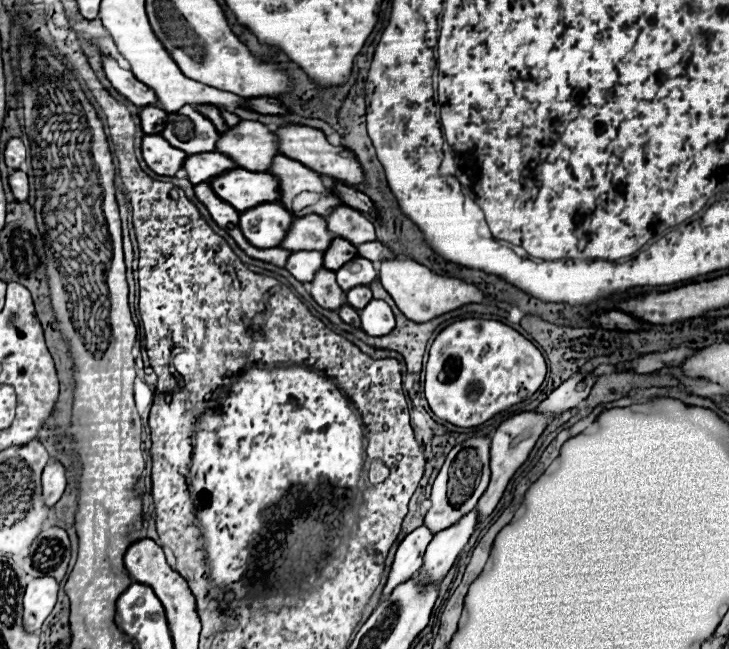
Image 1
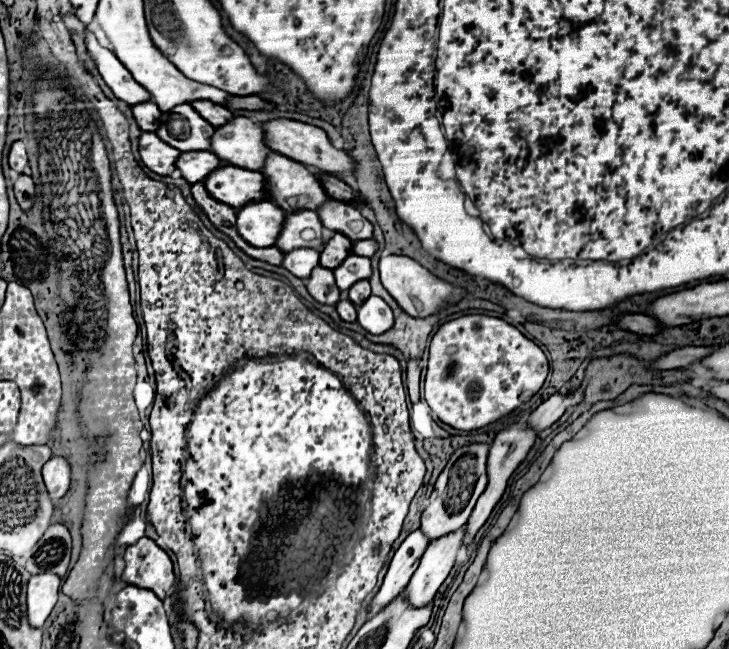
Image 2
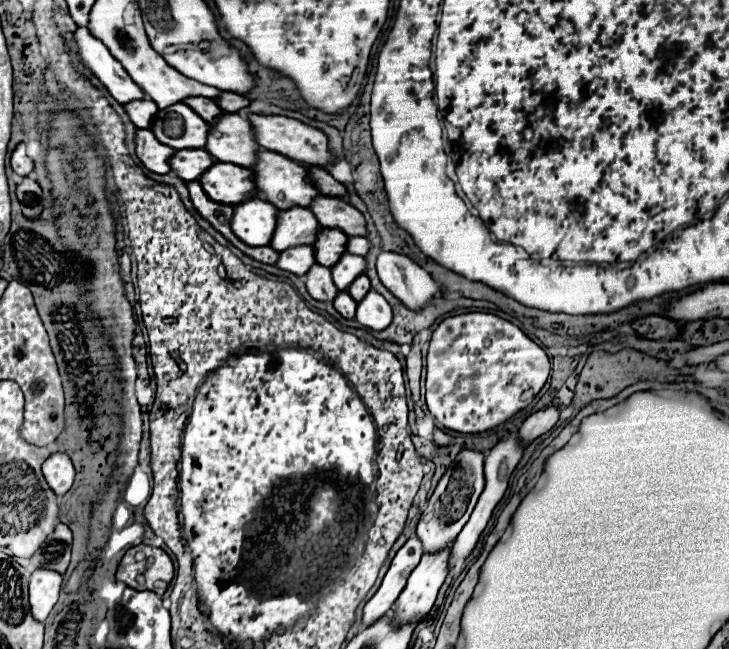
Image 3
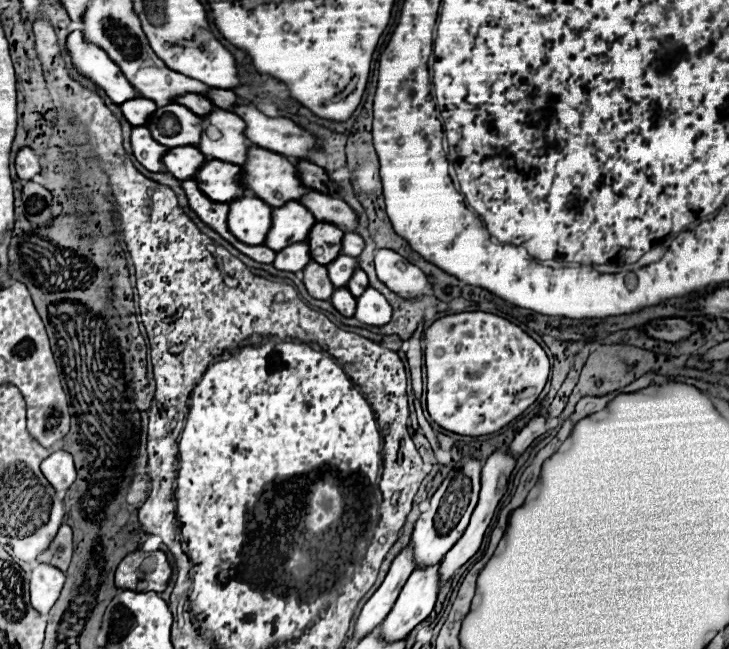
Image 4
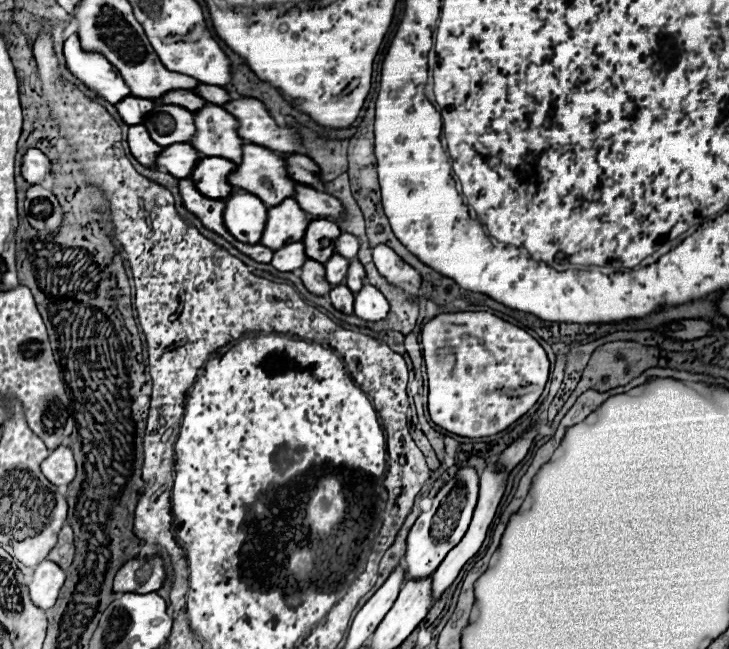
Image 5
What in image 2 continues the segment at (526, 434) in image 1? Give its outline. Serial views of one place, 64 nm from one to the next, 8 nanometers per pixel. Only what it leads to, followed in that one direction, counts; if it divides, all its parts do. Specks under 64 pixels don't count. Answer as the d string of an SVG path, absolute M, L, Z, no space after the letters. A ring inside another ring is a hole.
M526 424L508 426L506 430L502 430L502 432L496 434L496 438L494 438L494 442L492 442L492 446L490 446L488 464L486 464L486 468L488 468L488 486L486 486L486 490L482 492L480 500L476 502L476 508L472 510L472 516L470 516L470 520L468 520L468 528L466 528L466 534L464 534L464 546L468 546L468 544L474 540L476 532L478 532L478 530L486 524L486 520L490 518L494 506L500 502L500 498L502 498L502 494L504 494L504 490L506 490L506 486L508 486L508 478L510 478L512 472L518 468L518 464L526 458L526 454L528 454L528 450L532 448L534 440L536 440L536 432L532 432Z

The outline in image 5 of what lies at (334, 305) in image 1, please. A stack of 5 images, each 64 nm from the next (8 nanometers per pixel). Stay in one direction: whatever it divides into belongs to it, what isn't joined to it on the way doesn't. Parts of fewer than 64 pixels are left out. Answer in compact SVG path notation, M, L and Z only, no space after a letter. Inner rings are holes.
M310 258L302 264L302 274L300 274L300 278L302 278L304 286L306 286L312 294L316 294L316 296L324 296L324 294L328 294L330 288L332 288L332 286L326 282L324 266L322 266L320 262L316 262L316 260L310 260Z

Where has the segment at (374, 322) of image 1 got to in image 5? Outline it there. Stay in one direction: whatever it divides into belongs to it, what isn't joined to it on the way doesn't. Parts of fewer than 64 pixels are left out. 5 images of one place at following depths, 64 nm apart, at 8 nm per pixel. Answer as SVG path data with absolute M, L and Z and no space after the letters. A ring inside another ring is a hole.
M364 284L354 296L354 314L362 320L384 320L388 308L388 300L370 284Z

